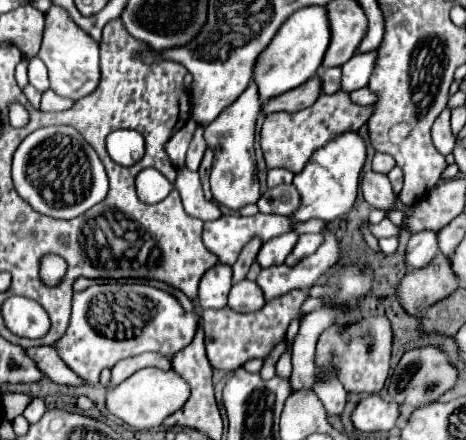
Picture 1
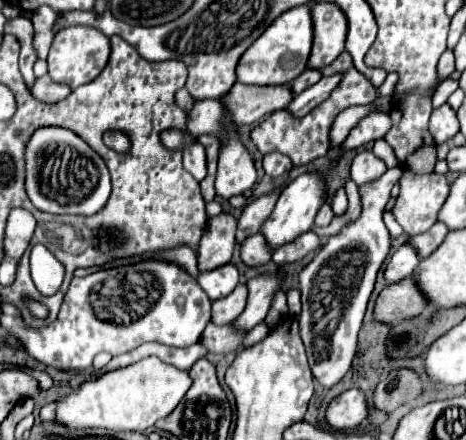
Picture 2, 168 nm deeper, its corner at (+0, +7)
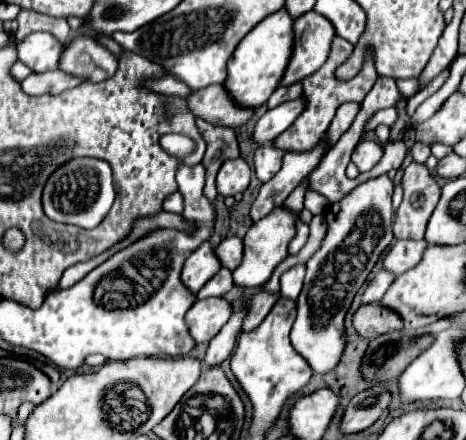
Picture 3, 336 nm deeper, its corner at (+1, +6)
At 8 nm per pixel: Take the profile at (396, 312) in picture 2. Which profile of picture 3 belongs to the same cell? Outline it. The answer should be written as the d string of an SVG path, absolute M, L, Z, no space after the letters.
M372 302L372 304L364 304L356 310L354 328L358 330L360 336L372 340L390 330L402 330L404 320L396 310L392 310L388 306L380 306L380 302Z

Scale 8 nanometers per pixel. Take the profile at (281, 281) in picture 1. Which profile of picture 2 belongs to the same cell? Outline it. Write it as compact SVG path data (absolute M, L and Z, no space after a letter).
M259 275L247 283L249 295L245 311L231 323L237 331L249 331L257 323L261 323L271 307L271 299L275 291L281 287L281 279L275 275Z

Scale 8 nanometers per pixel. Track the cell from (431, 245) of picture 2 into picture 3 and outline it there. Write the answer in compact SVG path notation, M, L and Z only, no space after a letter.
M424 238L422 240L396 240L396 244L392 244L390 252L384 258L384 268L394 270L396 276L414 268L422 260L426 246L428 242Z

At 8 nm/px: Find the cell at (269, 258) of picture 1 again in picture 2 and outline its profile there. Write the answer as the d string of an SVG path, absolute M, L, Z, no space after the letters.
M251 235L247 237L241 245L239 245L239 253L241 253L241 261L249 267L253 265L263 265L271 259L273 251L267 249L265 241L261 235Z

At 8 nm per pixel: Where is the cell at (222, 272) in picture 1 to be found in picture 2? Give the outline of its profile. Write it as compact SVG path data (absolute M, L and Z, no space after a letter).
M227 263L223 267L213 269L213 271L199 273L197 275L197 281L199 281L201 289L207 293L207 297L213 301L213 299L219 299L219 297L229 295L237 287L239 273L237 273L235 265Z

